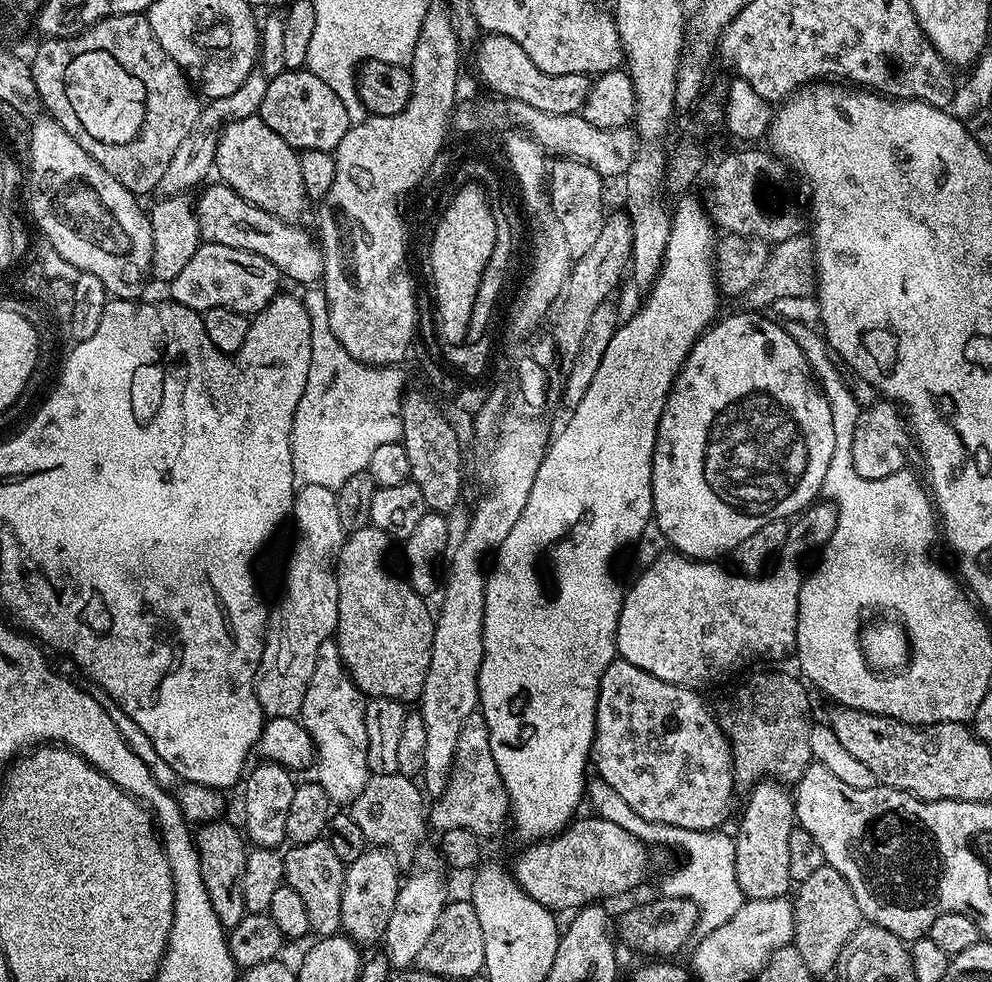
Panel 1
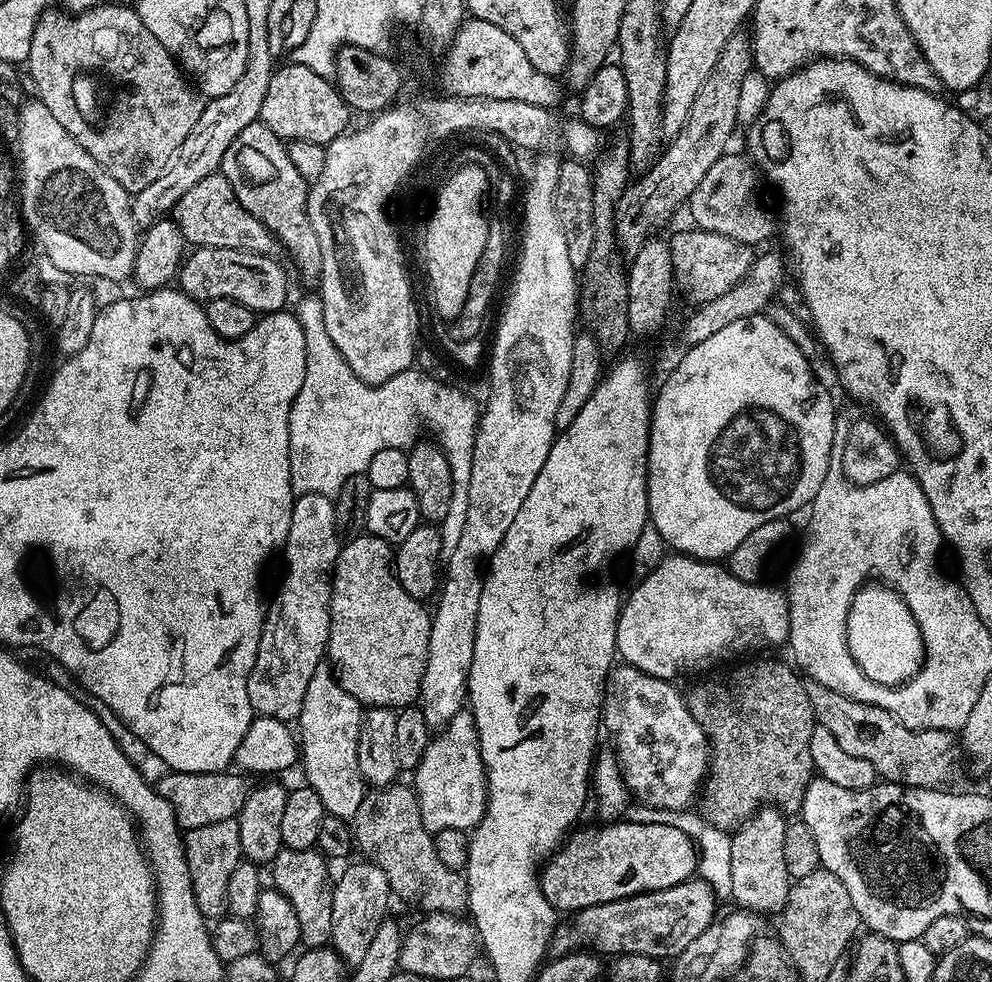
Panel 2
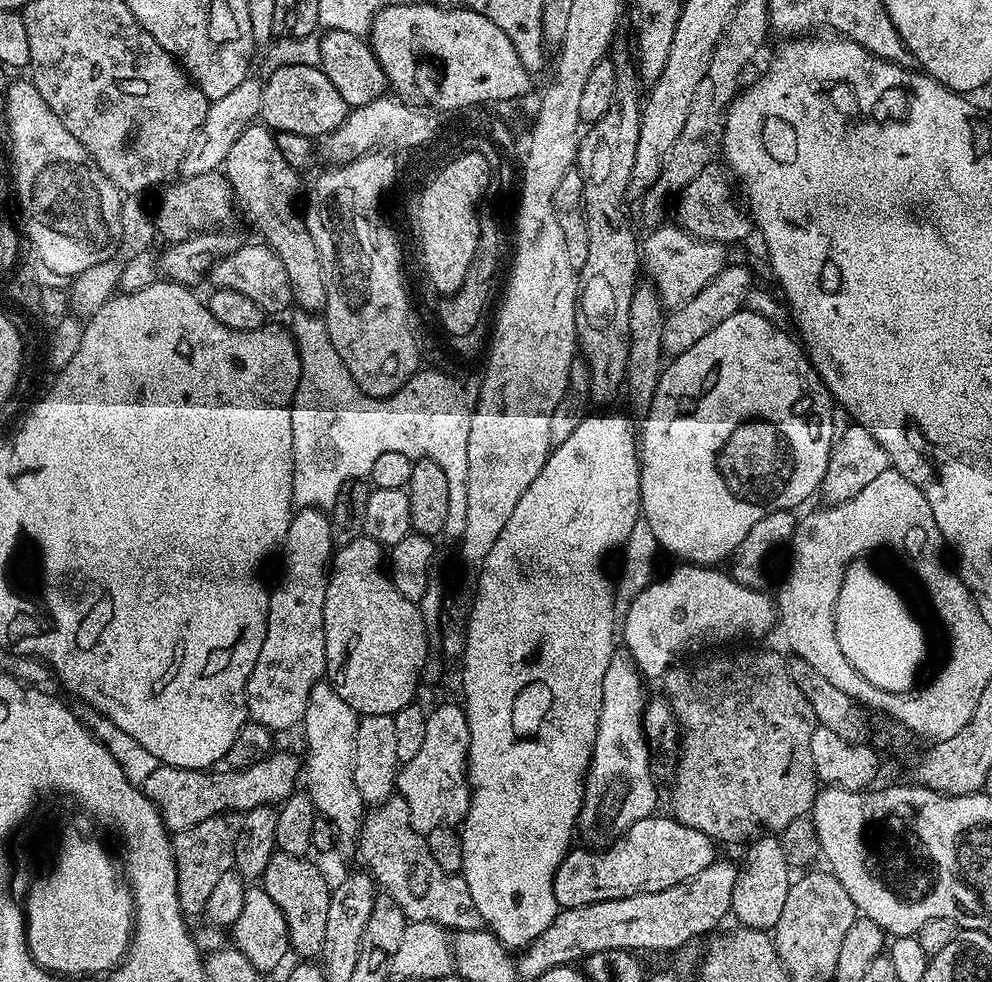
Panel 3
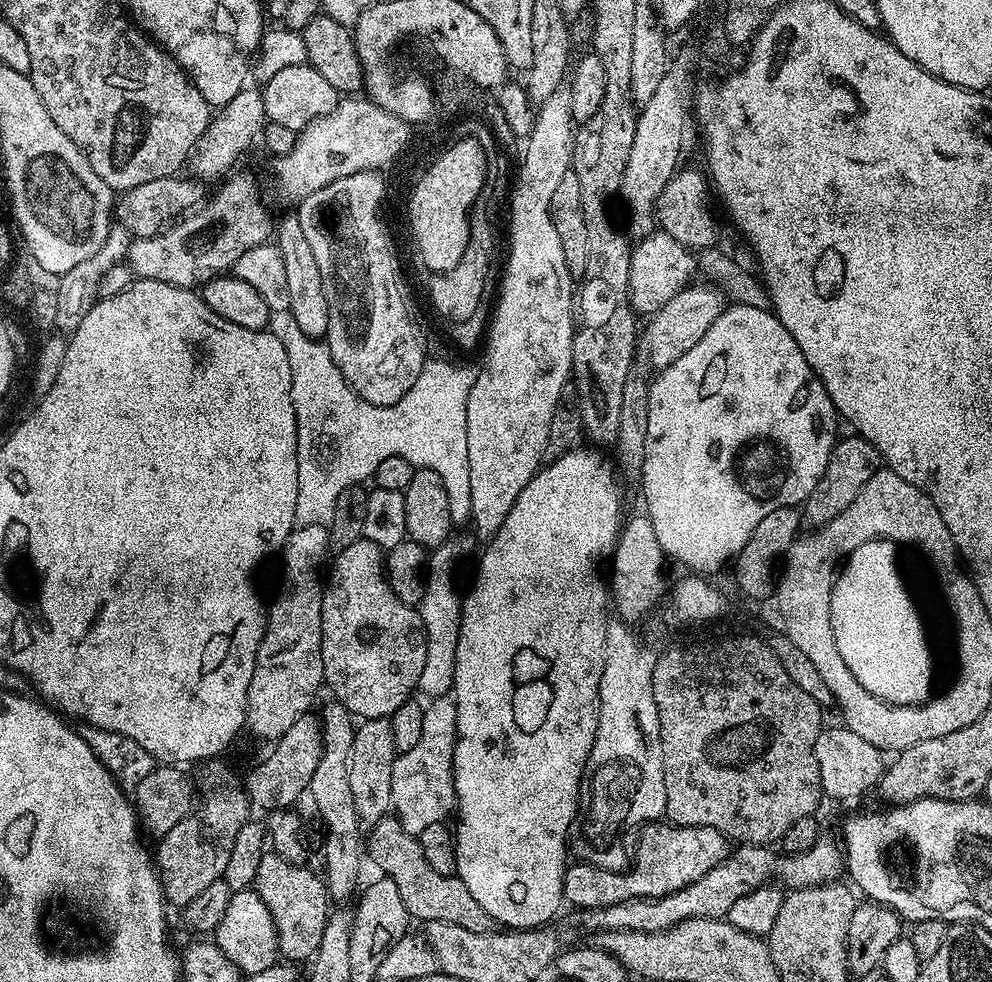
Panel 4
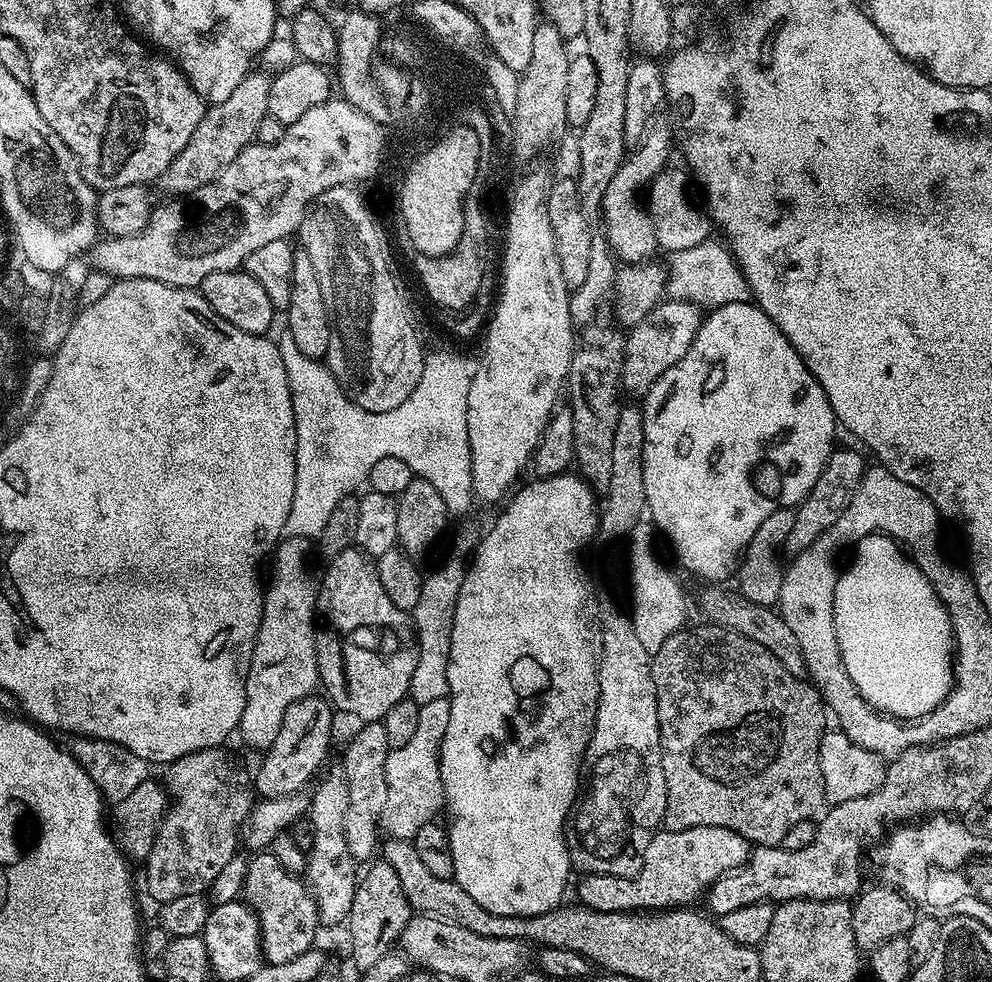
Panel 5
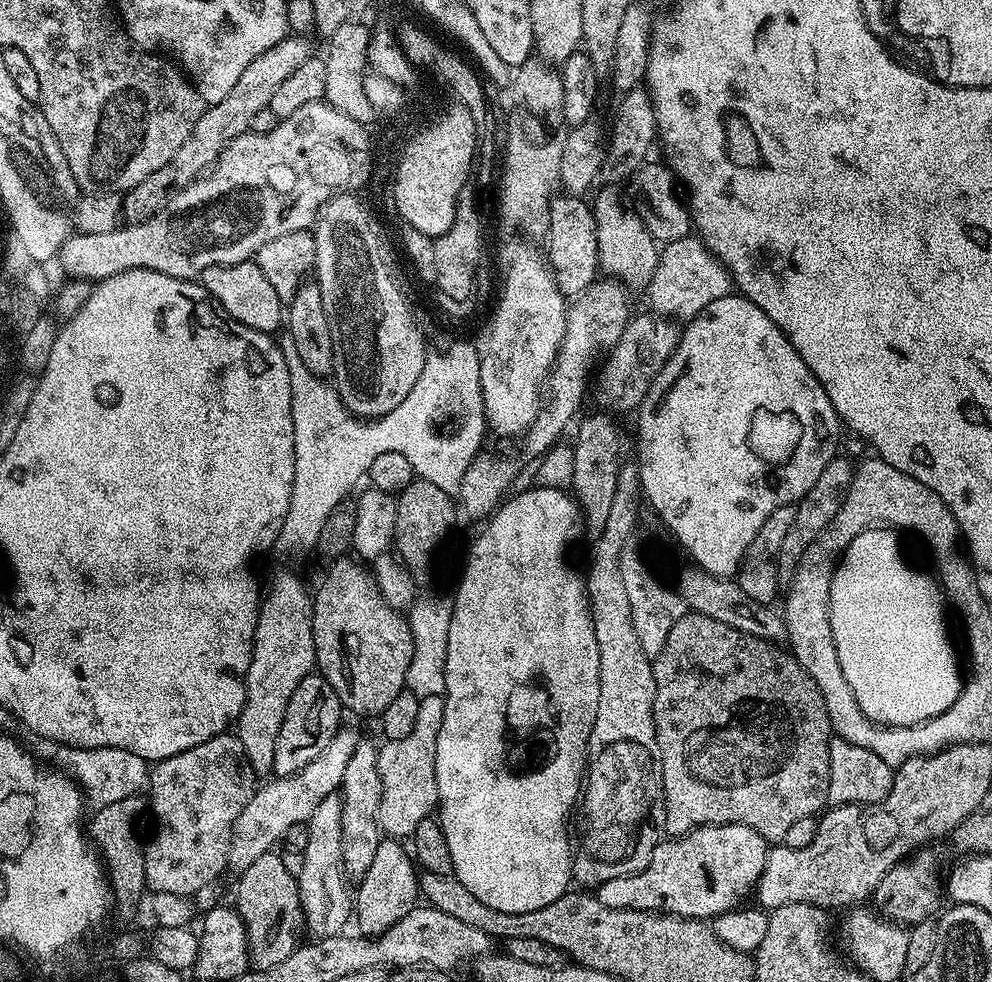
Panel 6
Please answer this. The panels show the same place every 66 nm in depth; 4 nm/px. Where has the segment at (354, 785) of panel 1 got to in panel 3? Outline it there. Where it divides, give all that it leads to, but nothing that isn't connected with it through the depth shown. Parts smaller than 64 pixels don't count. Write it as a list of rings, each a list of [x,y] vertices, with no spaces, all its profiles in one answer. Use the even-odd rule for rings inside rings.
[[[321,682],[314,686],[314,690],[310,690],[302,721],[302,784],[317,813],[323,819],[331,821],[335,847],[344,852],[351,848],[353,851],[357,847],[360,821],[366,815],[364,800],[358,794],[358,786],[354,786],[352,769],[354,738],[358,734],[359,721],[360,716],[339,696],[338,690],[334,690],[332,684]]]

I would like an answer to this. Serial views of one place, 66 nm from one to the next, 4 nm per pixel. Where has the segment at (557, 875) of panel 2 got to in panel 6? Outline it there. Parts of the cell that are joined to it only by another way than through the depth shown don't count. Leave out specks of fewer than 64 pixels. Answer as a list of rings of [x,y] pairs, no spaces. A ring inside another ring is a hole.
[[[708,824],[704,828],[695,828],[685,836],[661,839],[652,852],[650,862],[642,871],[635,876],[610,878],[610,882],[598,885],[594,895],[598,902],[602,902],[602,906],[610,906],[610,910],[655,912],[666,916],[684,916],[687,920],[707,921],[713,916],[721,916],[723,912],[733,911],[743,901],[740,899],[755,889],[766,866],[769,847],[769,841],[750,830],[750,826]]]

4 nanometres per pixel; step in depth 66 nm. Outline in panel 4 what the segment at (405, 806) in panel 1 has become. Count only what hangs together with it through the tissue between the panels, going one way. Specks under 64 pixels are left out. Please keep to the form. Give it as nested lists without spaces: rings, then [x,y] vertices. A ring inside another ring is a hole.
[[[389,814],[377,824],[371,825],[369,832],[372,833],[369,836],[367,833],[366,836],[367,859],[369,856],[384,871],[381,873],[387,879],[392,880],[394,886],[398,886],[398,894],[402,894],[402,902],[406,902],[406,910],[413,921],[450,922],[454,926],[462,926],[462,930],[474,930],[474,934],[486,934],[490,931],[490,921],[486,910],[482,910],[482,906],[478,906],[474,894],[470,894],[470,890],[466,890],[466,882],[462,882],[457,875],[438,874],[438,870],[431,868],[430,862],[426,862],[426,857],[422,855],[419,839],[411,836],[406,830],[402,830],[402,826],[395,815]]]

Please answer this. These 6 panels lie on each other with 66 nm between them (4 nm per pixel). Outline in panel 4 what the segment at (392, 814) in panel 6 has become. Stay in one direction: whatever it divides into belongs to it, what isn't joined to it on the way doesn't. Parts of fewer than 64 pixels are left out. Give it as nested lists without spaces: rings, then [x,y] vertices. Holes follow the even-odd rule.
[[[451,695],[429,699],[424,709],[422,738],[411,750],[399,753],[390,774],[391,811],[402,830],[419,837],[426,826],[443,824],[456,811],[454,790],[454,746],[458,730],[458,710]]]

